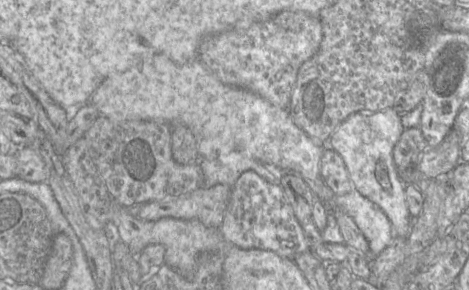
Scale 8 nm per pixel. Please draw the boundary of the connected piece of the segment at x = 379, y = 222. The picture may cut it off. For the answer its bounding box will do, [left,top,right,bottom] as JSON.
[336,188,393,257]

